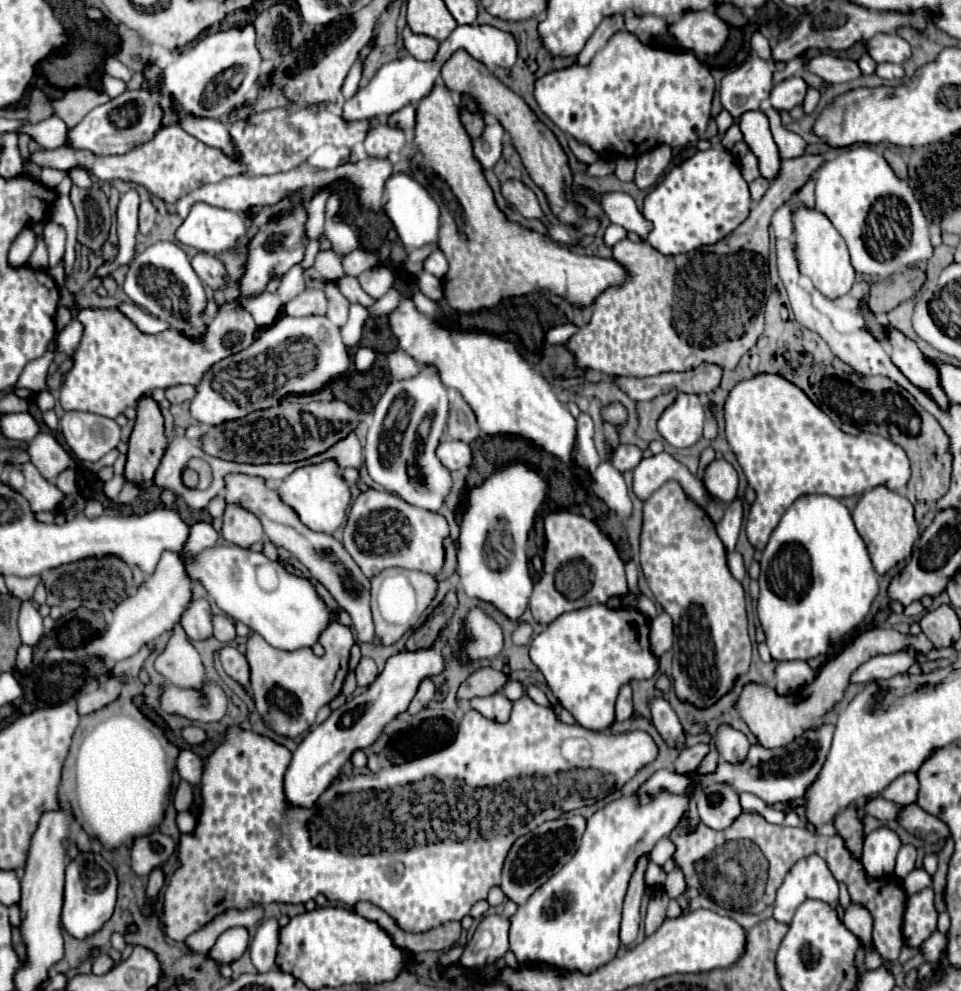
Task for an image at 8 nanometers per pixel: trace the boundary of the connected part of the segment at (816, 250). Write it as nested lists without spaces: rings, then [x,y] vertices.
[[[797,206],[795,210],[791,210],[791,222],[793,222],[795,258],[799,264],[799,272],[809,276],[813,286],[827,298],[837,298],[847,294],[855,282],[855,270],[849,262],[847,244],[843,236],[835,230],[831,220],[819,210]]]

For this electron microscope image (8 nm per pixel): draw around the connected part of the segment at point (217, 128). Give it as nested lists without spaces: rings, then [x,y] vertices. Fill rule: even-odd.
[[[175,102],[175,110],[179,114],[179,126],[199,138],[201,142],[205,142],[207,146],[219,146],[221,150],[227,150],[227,154],[231,154],[231,142],[229,142],[229,126],[223,124],[221,120],[213,120],[213,118],[201,118],[195,114],[189,114],[185,110],[179,108],[179,104]]]

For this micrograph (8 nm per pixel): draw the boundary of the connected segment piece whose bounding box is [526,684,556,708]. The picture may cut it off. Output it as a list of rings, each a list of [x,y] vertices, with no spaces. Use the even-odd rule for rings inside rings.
[[[531,684],[531,686],[527,688],[526,693],[533,702],[537,702],[539,705],[553,706],[553,708],[556,708],[555,705],[551,704],[549,700],[547,700],[547,696],[543,694],[543,690],[541,690],[539,686],[535,686],[535,684]]]

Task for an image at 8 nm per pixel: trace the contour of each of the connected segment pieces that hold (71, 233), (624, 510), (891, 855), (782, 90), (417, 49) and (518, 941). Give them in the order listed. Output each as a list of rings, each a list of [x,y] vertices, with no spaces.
[[[59,196],[59,202],[55,202],[55,214],[51,216],[53,222],[59,222],[67,230],[67,240],[65,245],[64,262],[65,278],[68,279],[73,274],[73,265],[75,264],[77,244],[77,216],[75,210],[69,202],[69,196]]]
[[[601,462],[595,472],[593,472],[593,490],[595,494],[619,516],[625,518],[631,514],[631,498],[627,484],[623,480],[623,474],[611,464],[611,462]]]
[[[877,828],[863,840],[861,862],[871,878],[891,878],[901,848],[899,836],[889,828]]]
[[[799,76],[787,78],[787,80],[773,86],[771,104],[777,110],[791,110],[791,108],[803,104],[807,90],[809,90],[809,86],[807,86],[807,82],[803,78],[799,78]]]
[[[405,26],[401,38],[403,38],[407,52],[419,60],[433,60],[435,52],[439,48],[439,40],[425,36],[425,34],[415,34],[409,30],[409,26]]]
[[[629,794],[597,810],[587,820],[587,832],[575,856],[511,916],[509,944],[519,964],[549,962],[589,974],[611,962],[621,948],[619,926],[635,858],[651,852],[655,842],[677,826],[687,806],[687,794],[659,794],[645,806]]]

